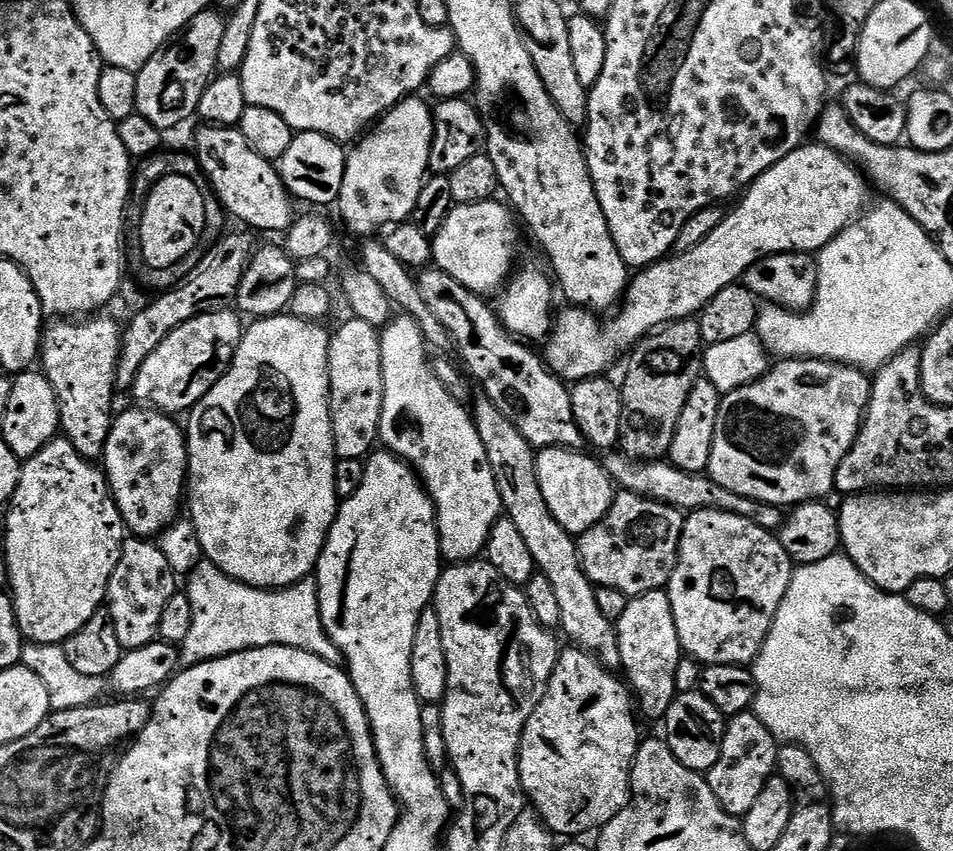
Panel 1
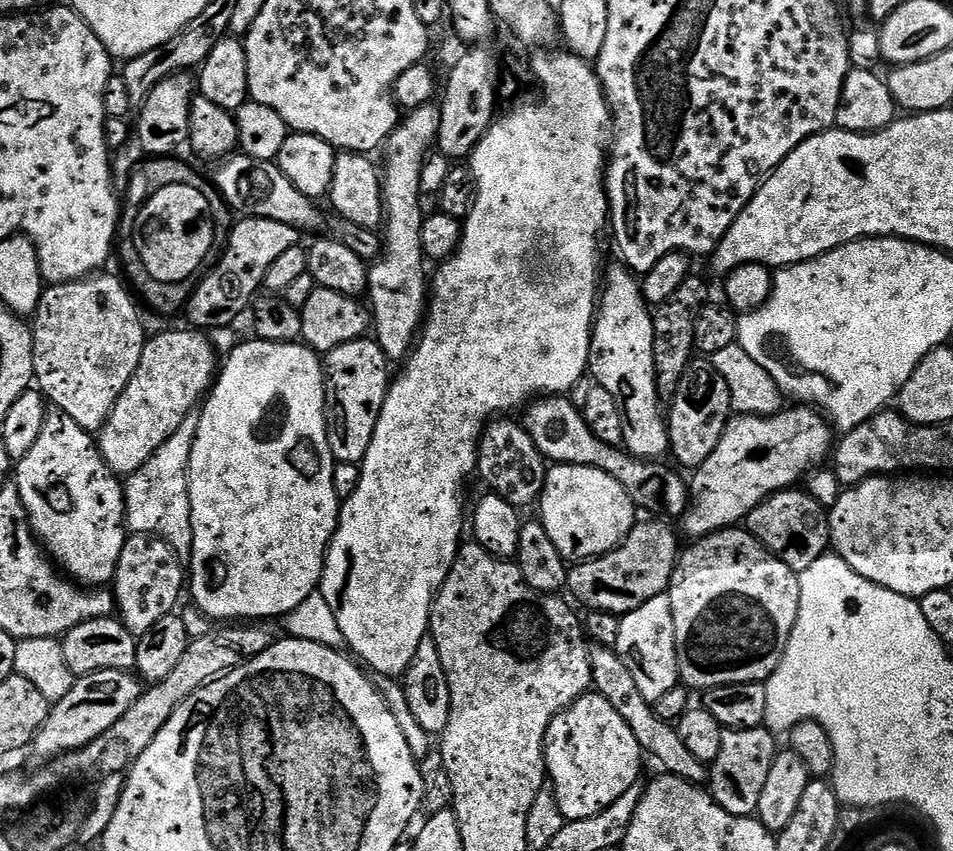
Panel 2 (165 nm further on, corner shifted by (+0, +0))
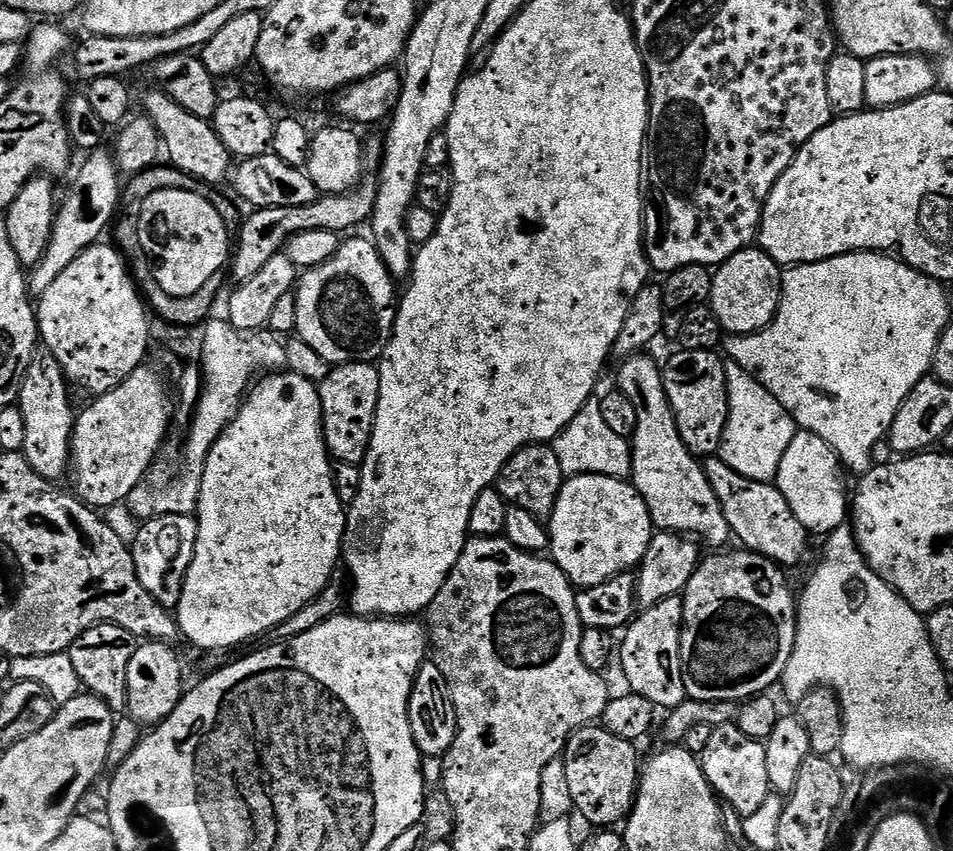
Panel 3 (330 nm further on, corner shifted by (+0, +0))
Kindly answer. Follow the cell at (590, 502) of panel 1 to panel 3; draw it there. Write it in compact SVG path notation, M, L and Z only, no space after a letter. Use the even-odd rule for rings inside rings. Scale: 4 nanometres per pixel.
M602 474L567 477L558 494L558 502L554 502L552 515L547 517L546 527L550 559L563 570L572 587L577 590L593 588L624 572L632 572L642 562L654 535L648 507L635 486L627 479L619 480Z

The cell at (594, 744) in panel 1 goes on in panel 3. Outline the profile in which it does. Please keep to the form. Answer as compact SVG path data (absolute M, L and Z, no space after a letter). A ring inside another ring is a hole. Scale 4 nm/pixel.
M602 726L580 728L568 739L562 759L566 766L566 780L574 797L574 809L600 830L619 825L631 812L638 791L638 777L642 768L636 765L637 745L610 734Z

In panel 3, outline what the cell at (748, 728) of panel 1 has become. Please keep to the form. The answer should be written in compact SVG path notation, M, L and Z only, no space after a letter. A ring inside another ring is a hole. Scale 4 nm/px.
M717 724L710 734L710 743L698 756L702 770L710 786L723 803L734 806L742 817L754 814L762 802L770 795L772 783L770 773L766 771L766 750L761 741L742 734L736 725Z

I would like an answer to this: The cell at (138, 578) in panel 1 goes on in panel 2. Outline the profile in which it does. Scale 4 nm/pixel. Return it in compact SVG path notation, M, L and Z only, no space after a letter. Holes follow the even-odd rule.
M132 534L127 537L122 546L122 558L118 558L118 570L114 581L114 595L118 609L120 623L131 630L133 636L139 638L158 622L158 618L166 618L177 611L176 603L180 595L186 592L186 568L182 565L182 558L170 547L165 540L159 536L141 536Z

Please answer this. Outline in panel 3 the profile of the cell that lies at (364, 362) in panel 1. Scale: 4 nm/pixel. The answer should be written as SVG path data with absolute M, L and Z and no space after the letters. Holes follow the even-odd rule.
M375 363L337 364L318 387L324 419L324 441L328 447L329 457L335 462L357 466L363 464L378 410L379 367Z

